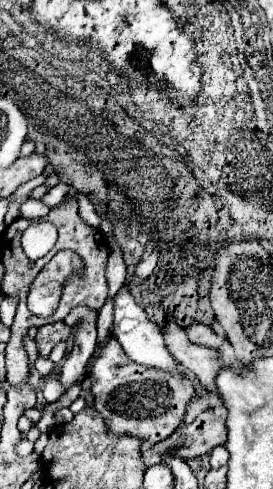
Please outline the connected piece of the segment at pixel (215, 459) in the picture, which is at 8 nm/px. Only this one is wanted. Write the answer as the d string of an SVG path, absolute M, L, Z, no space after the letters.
M216 446L210 452L210 466L220 468L220 466L226 466L226 464L228 464L228 450L224 446Z

